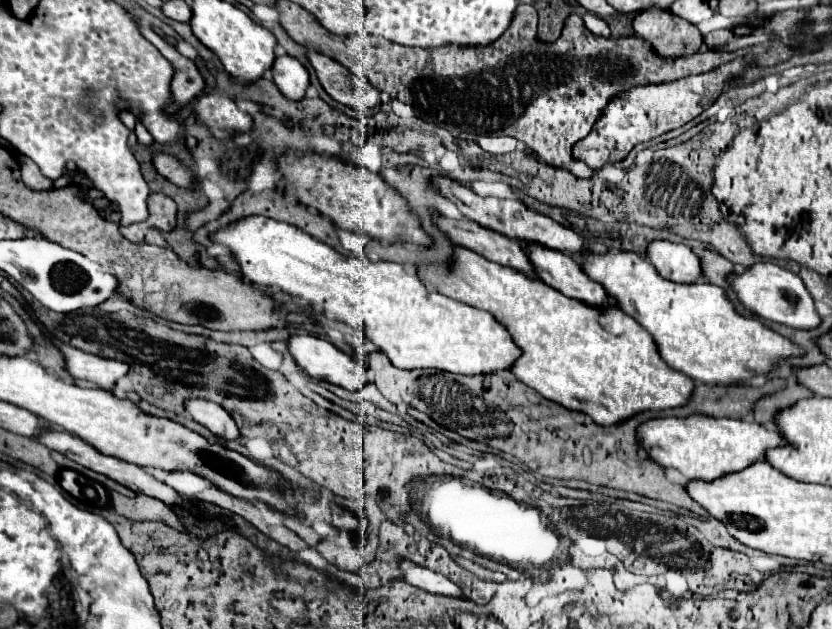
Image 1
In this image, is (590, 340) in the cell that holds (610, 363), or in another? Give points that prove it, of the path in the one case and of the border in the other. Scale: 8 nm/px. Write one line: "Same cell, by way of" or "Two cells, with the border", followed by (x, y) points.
Same cell, by way of (606, 346)

